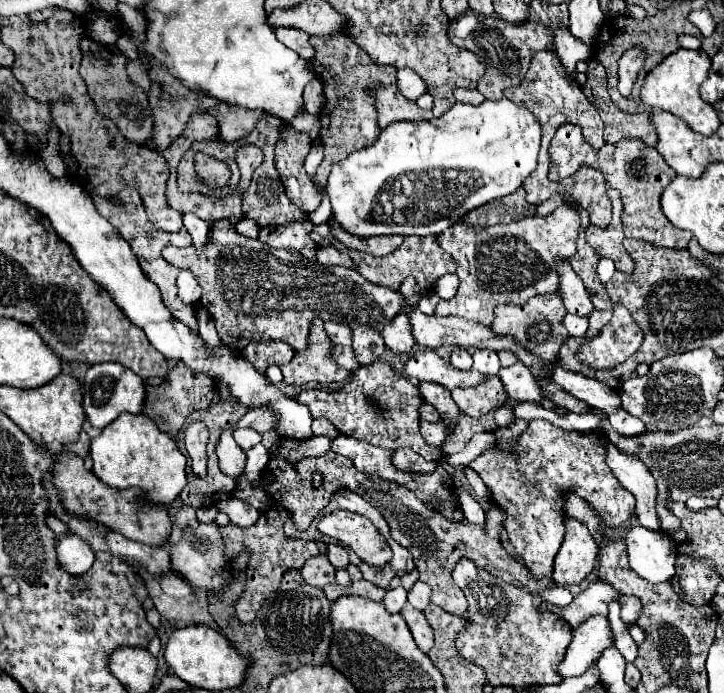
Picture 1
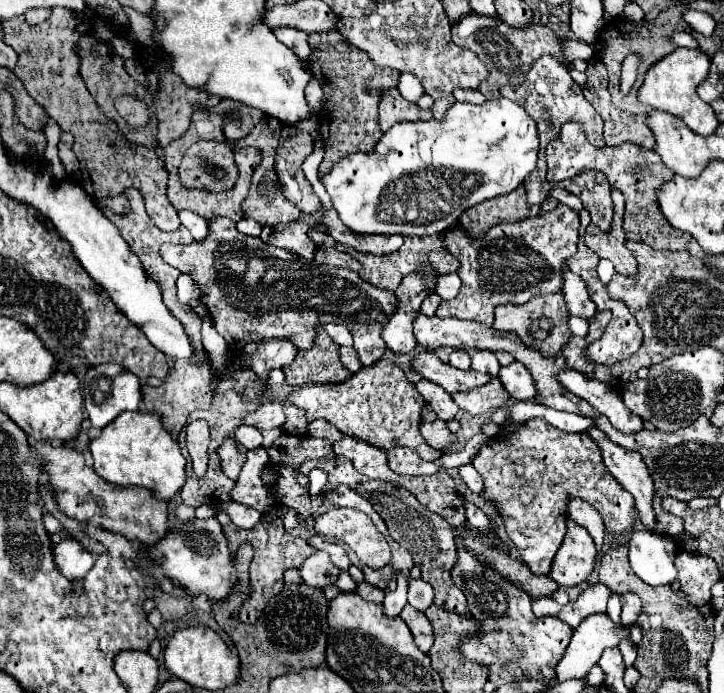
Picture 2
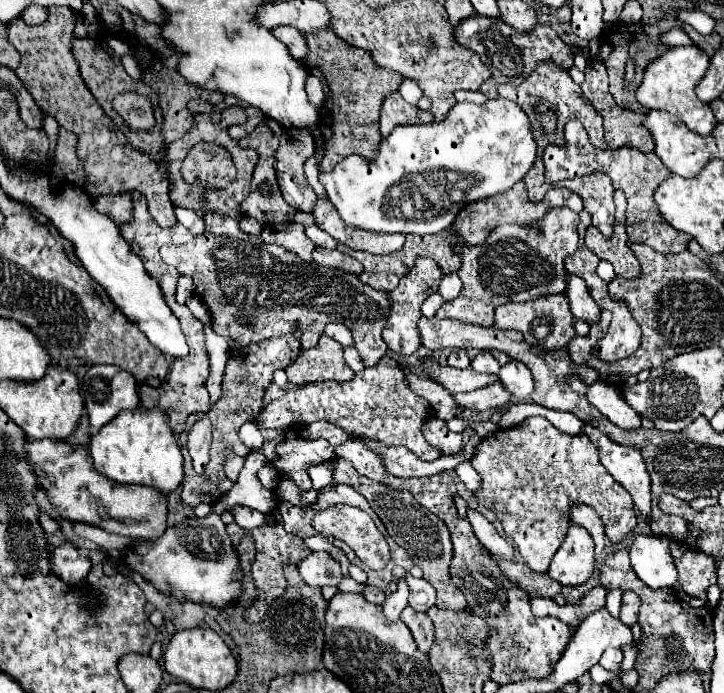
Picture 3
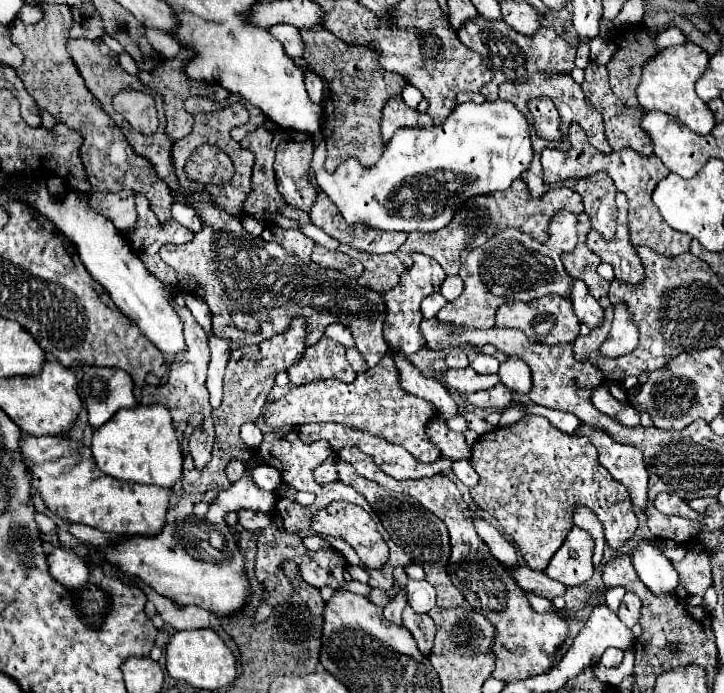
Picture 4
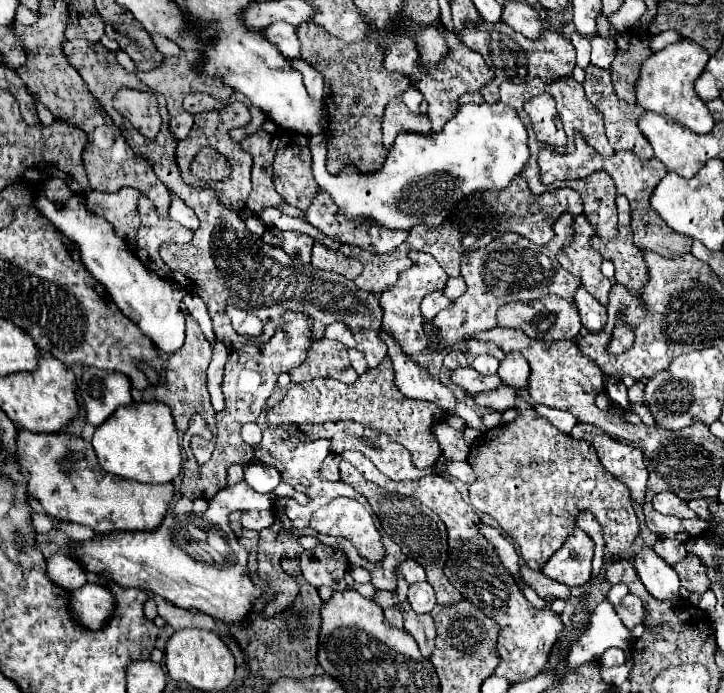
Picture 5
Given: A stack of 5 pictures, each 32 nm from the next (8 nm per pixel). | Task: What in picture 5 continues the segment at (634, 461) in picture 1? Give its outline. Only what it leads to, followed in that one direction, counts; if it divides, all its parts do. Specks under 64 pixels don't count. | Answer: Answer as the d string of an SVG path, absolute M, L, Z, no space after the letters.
M576 424L570 436L576 440L582 438L590 442L596 448L604 468L628 486L632 498L638 498L638 502L642 502L646 492L646 482L648 482L648 470L644 466L644 456L638 448L614 440L604 430L592 424Z

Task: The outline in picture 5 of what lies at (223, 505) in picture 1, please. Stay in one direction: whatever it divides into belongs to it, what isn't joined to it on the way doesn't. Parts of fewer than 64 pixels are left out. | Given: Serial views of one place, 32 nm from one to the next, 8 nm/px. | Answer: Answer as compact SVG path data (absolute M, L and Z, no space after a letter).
M242 512L242 526L250 530L264 530L274 524L274 514L268 512Z

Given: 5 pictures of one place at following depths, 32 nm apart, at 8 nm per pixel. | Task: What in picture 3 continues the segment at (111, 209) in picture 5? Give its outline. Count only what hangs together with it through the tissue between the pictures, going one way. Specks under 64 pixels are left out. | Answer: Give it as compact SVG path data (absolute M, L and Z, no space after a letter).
M120 192L120 194L104 194L92 198L92 204L98 212L110 216L118 226L128 224L134 220L134 210L132 210L132 196L130 192Z

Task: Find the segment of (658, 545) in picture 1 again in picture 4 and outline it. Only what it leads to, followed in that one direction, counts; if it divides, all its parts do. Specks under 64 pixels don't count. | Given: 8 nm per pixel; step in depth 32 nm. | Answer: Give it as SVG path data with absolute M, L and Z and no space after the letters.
M640 540L632 552L632 564L640 580L656 596L676 596L678 572L672 562L658 550L658 542Z

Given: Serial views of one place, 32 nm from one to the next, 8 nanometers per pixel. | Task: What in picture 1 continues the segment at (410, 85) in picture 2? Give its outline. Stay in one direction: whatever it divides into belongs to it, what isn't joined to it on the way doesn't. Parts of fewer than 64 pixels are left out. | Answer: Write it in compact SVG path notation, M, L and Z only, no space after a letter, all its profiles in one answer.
M398 70L398 90L408 100L418 100L426 92L426 86L412 70Z

